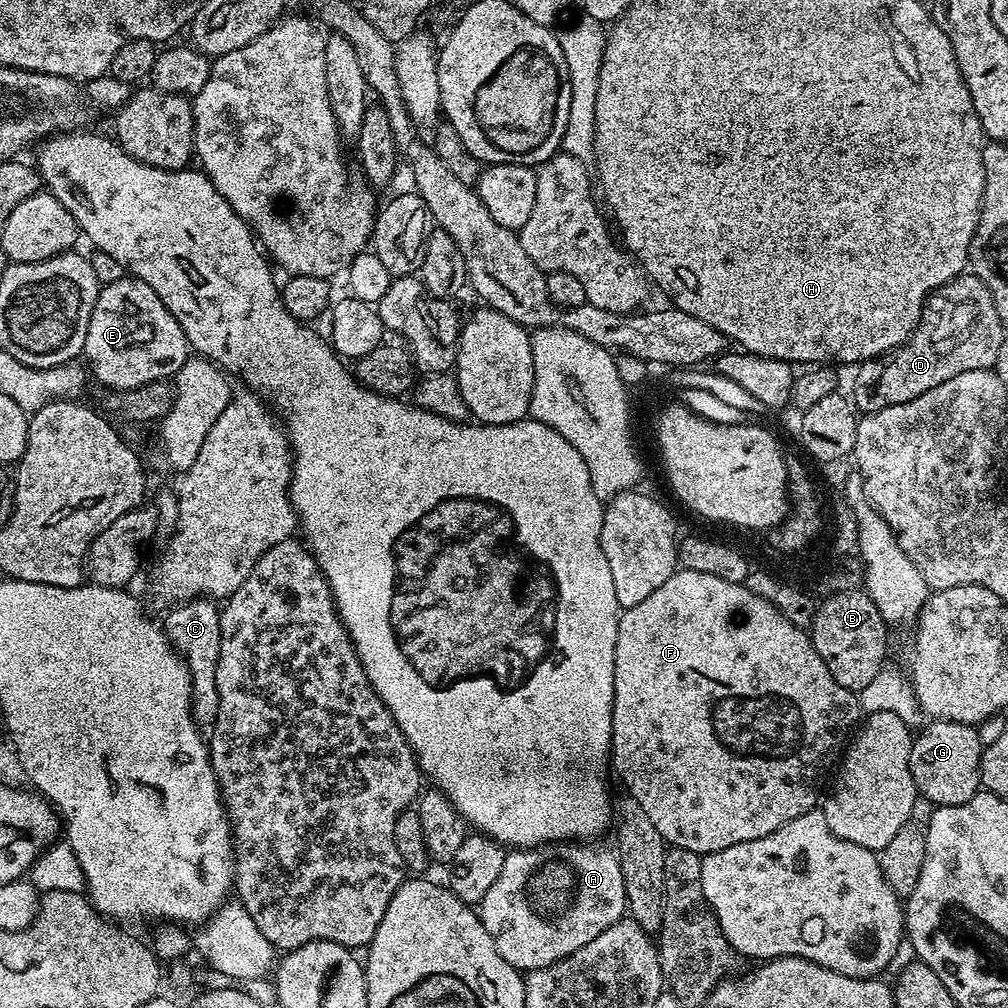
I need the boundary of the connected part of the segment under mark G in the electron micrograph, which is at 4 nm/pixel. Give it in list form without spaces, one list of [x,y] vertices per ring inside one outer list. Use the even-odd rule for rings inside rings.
[[[933,719],[928,723],[932,724],[925,723],[919,729],[921,732],[913,739],[910,750],[910,774],[916,783],[916,791],[932,806],[966,802],[981,791],[982,747],[977,729],[971,724],[959,724],[953,720]]]

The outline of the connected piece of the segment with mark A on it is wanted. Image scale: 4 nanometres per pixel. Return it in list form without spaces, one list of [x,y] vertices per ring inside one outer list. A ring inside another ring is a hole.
[[[549,842],[535,848],[512,850],[502,862],[498,882],[490,886],[486,898],[478,905],[478,915],[486,926],[486,934],[494,938],[494,946],[510,966],[530,973],[574,954],[586,942],[594,942],[602,930],[614,926],[626,916],[626,890],[622,882],[620,861],[615,851],[595,848],[592,842]]]

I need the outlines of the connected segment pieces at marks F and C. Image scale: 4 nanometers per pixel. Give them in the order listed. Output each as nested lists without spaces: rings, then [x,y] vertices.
[[[680,568],[673,576],[666,578],[666,582],[662,582],[662,586],[658,586],[658,590],[654,590],[654,594],[650,594],[650,598],[645,598],[643,602],[638,602],[638,606],[623,609],[619,613],[616,625],[618,626],[618,634],[616,635],[616,645],[614,646],[614,698],[612,699],[610,764],[613,769],[616,767],[616,772],[620,775],[621,782],[628,787],[625,788],[627,795],[634,797],[638,802],[638,806],[642,806],[642,810],[646,810],[646,818],[650,818],[650,822],[654,822],[654,830],[658,830],[658,834],[664,840],[665,845],[673,848],[685,848],[699,854],[726,850],[738,842],[750,842],[754,838],[766,838],[766,834],[774,834],[774,830],[786,826],[786,822],[813,811],[821,803],[820,783],[827,778],[828,771],[832,768],[832,763],[834,763],[834,768],[837,761],[841,759],[842,749],[850,740],[848,728],[855,726],[856,719],[862,716],[862,709],[858,703],[857,693],[846,690],[842,686],[838,686],[838,682],[834,682],[830,670],[826,670],[826,662],[822,662],[822,658],[818,658],[818,650],[814,650],[812,637],[805,629],[791,624],[774,605],[766,602],[764,598],[758,598],[756,594],[750,594],[750,590],[745,588],[743,584],[726,582],[724,578],[714,578],[712,574],[698,574],[697,571],[692,571],[689,568]]]
[[[212,598],[186,600],[175,605],[176,608],[165,620],[162,627],[169,644],[180,653],[188,668],[192,683],[192,715],[197,725],[208,726],[218,714],[218,654],[220,653],[220,614],[217,601]]]

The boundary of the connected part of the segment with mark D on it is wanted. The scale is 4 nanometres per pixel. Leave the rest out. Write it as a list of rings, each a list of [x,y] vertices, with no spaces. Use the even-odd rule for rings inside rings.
[[[971,272],[960,273],[929,296],[918,326],[905,344],[884,357],[863,361],[857,367],[853,404],[862,414],[880,412],[892,405],[912,401],[958,374],[991,369],[1005,342],[1006,329],[998,317],[990,290]]]

